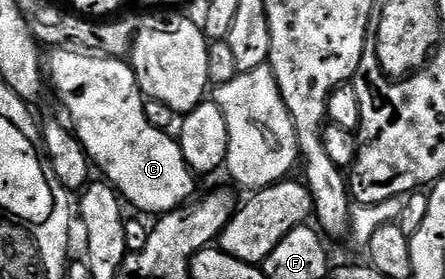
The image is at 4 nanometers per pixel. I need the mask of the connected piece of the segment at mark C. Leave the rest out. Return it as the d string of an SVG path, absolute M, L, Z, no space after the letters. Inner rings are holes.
M56 47L51 50L52 58L47 58L46 61L46 73L50 78L50 85L56 88L56 93L60 96L60 101L64 104L64 109L66 112L72 116L72 121L70 120L71 128L74 130L77 139L82 143L82 147L88 153L88 160L92 162L93 166L97 170L100 169L104 172L103 180L107 184L111 185L113 189L116 190L117 194L125 202L128 201L136 209L141 209L144 213L156 213L155 215L163 215L169 213L171 209L177 209L179 205L188 205L189 202L197 196L196 193L196 181L198 181L197 174L192 172L192 168L186 163L186 159L182 155L180 150L180 142L171 132L155 129L155 127L150 123L150 119L146 119L146 111L144 110L145 96L140 92L138 83L136 82L136 76L132 70L131 64L127 60L118 57L109 57L107 55L93 55L88 51L77 51L72 47Z

